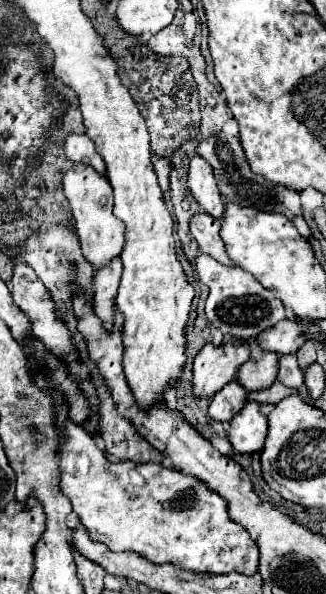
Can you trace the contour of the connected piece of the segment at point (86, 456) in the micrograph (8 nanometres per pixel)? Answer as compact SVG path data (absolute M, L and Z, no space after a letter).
M72 420L66 422L66 438L60 444L60 488L70 498L74 512L78 514L80 522L88 528L90 538L96 542L104 542L110 550L122 552L132 550L144 554L150 562L156 564L174 564L194 572L210 572L210 574L228 574L238 572L244 576L254 576L258 570L258 546L250 538L250 534L240 526L232 524L228 516L228 506L224 498L220 498L214 490L208 490L198 478L178 472L174 468L164 468L162 464L148 462L138 464L138 472L144 478L144 484L134 484L130 472L136 470L134 462L116 462L110 460L96 438L92 438L82 426L74 424Z

